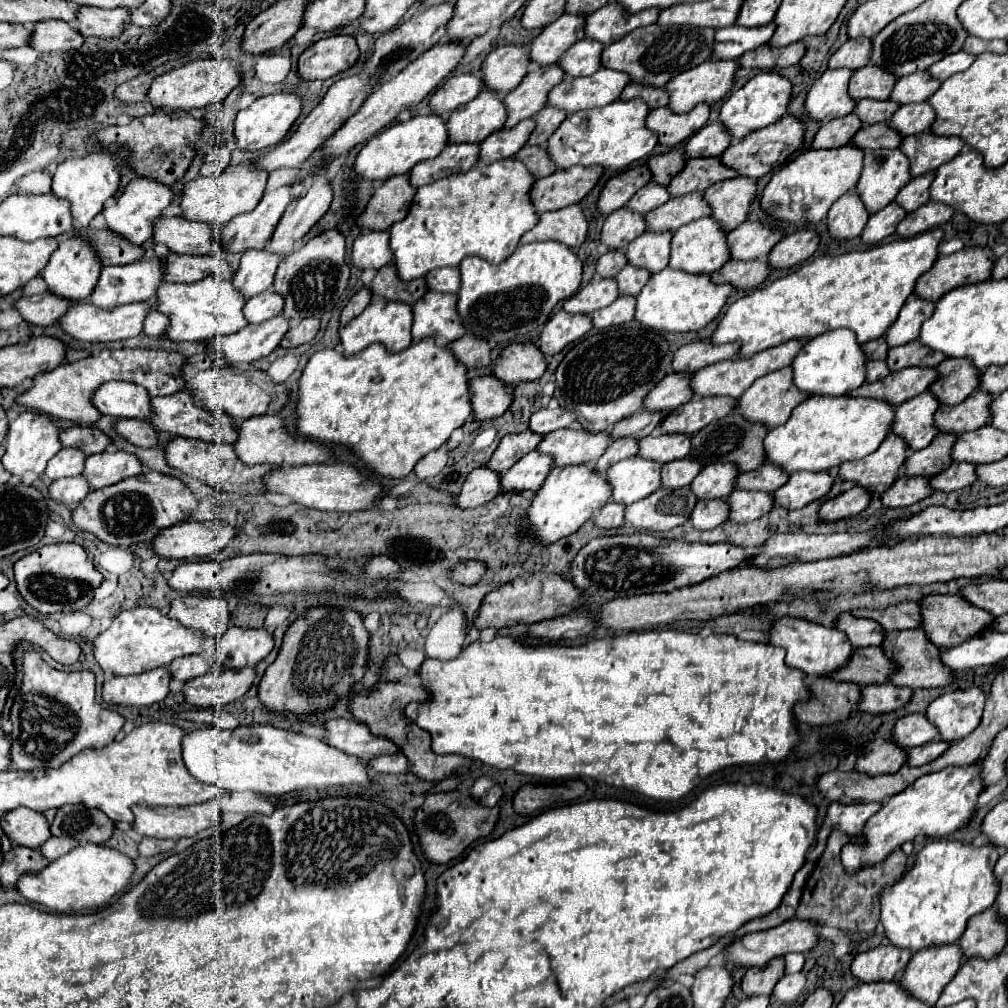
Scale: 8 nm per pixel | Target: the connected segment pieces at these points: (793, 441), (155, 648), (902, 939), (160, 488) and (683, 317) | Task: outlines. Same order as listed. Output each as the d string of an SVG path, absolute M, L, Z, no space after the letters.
M809 397L799 403L789 421L769 429L763 441L765 463L777 465L787 475L797 471L827 471L845 461L855 461L873 453L893 423L893 407L877 399L861 397Z
M137 607L119 613L111 627L97 635L93 641L95 661L103 671L111 671L111 675L139 675L157 667L167 667L173 659L201 653L203 637L187 627L181 627L175 619L161 615L157 609Z
M957 841L927 843L913 869L881 893L881 923L889 943L911 953L955 943L965 931L967 921L995 903L999 889L993 867L997 859L999 851L991 845L971 847Z
M145 471L143 475L123 479L107 489L91 491L73 509L71 521L77 529L93 533L99 541L107 545L131 547L137 543L149 543L155 537L155 533L163 527L187 521L187 517L191 517L195 509L195 495L179 479L155 471Z
M665 267L661 273L651 275L641 293L637 295L635 319L641 325L655 331L669 333L699 331L719 315L731 289L733 289L731 285L713 285L709 275L691 277L689 273L677 273L675 269Z

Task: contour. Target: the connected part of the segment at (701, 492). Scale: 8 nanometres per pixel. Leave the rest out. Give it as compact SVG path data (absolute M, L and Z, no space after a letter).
M711 463L701 469L701 473L691 481L691 491L695 493L697 499L721 499L727 497L733 491L733 481L739 473L735 473L735 465L727 463Z

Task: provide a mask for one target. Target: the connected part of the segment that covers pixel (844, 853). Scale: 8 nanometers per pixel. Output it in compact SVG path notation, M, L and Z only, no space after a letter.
M979 763L969 767L947 767L937 773L929 773L919 777L905 791L893 795L885 801L863 827L863 845L847 843L841 849L841 861L847 873L855 873L863 867L871 867L875 863L885 861L895 849L903 843L913 841L915 837L943 837L951 835L955 829L963 827L973 813L977 795L983 791L983 783L979 781Z

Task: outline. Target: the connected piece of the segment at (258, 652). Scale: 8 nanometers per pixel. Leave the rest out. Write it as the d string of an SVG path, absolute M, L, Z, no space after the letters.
M231 625L219 639L215 659L223 669L255 667L273 649L273 639L265 629L241 629Z

